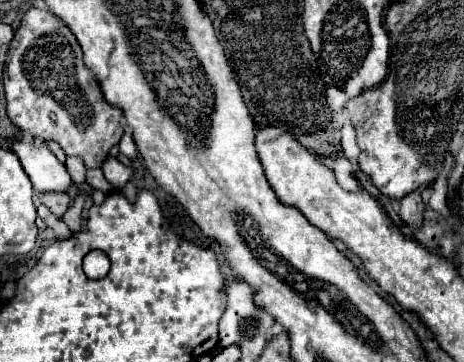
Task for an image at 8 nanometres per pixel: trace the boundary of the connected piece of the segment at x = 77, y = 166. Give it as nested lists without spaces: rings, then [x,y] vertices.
[[[68,157],[64,165],[66,165],[66,169],[68,169],[68,173],[70,173],[70,177],[72,177],[72,181],[74,181],[76,185],[80,185],[80,183],[86,181],[86,167],[84,167],[82,159],[78,159],[78,157]]]

